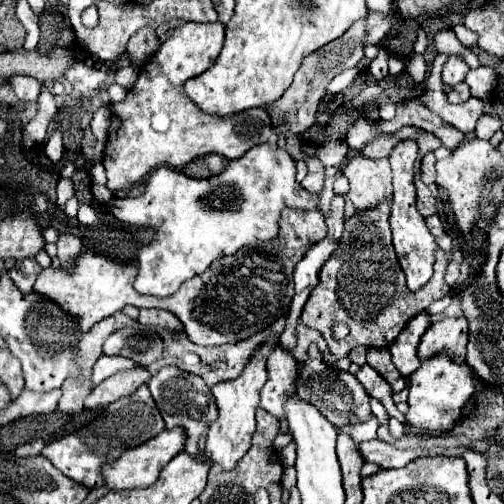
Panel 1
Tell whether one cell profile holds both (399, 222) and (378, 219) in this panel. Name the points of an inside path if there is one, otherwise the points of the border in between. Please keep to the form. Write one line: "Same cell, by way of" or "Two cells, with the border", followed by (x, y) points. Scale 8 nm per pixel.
Two cells, with the border (390, 198), (389, 223), (392, 244), (394, 245), (400, 268), (404, 271), (407, 287), (412, 292), (416, 291)

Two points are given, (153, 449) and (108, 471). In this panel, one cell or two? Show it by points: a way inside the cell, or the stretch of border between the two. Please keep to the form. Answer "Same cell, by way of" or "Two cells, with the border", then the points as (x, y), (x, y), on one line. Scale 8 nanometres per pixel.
Same cell, by way of (132, 466)

